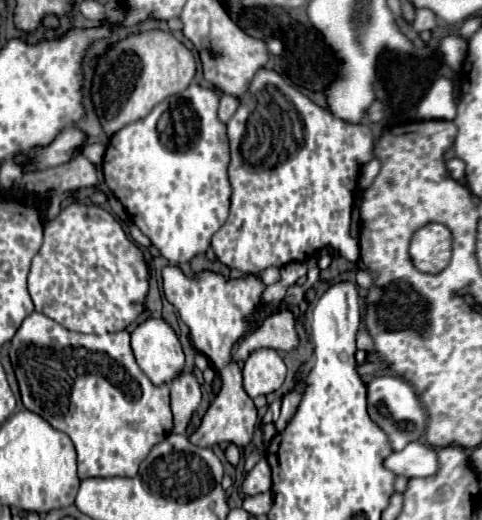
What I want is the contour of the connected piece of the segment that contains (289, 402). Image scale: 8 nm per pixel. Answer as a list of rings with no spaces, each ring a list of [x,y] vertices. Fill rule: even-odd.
[[[301,385],[297,391],[291,391],[291,393],[287,393],[287,395],[283,397],[281,417],[279,417],[279,421],[275,423],[275,425],[277,425],[277,431],[283,431],[285,425],[289,423],[289,419],[293,417],[295,409],[297,409],[297,405],[299,405],[299,401],[301,401],[301,395],[303,395],[303,385]]]

